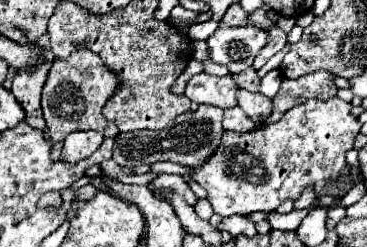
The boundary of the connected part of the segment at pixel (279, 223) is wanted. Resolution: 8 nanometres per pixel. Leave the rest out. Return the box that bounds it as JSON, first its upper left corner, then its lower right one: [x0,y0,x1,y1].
[267,206,318,231]

